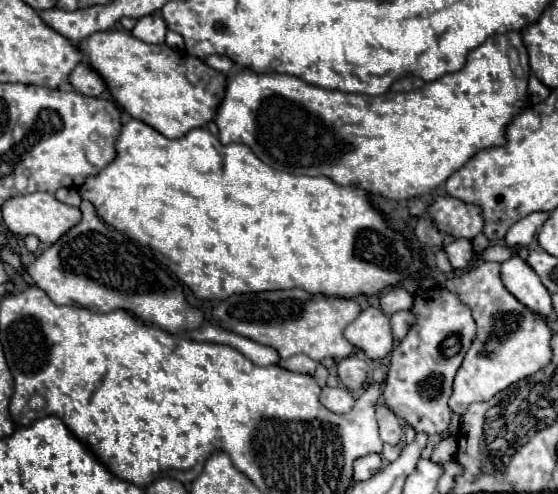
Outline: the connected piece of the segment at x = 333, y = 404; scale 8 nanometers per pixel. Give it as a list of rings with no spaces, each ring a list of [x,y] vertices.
[[[324,386],[322,388],[322,396],[320,396],[320,402],[330,410],[330,412],[336,412],[336,414],[344,414],[344,412],[350,412],[352,406],[354,406],[354,396],[350,390],[346,388],[330,388],[330,386]]]

